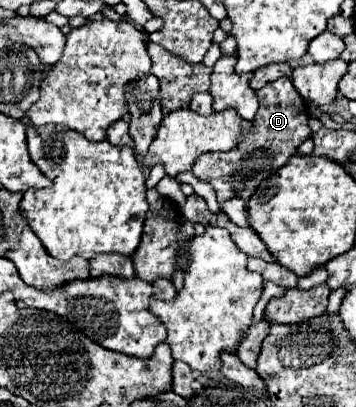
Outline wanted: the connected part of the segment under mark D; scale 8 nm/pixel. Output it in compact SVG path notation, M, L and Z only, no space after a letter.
M280 77L256 93L260 107L254 117L254 131L248 133L244 141L236 145L236 149L226 153L202 153L192 165L192 173L216 189L218 203L224 203L232 197L248 201L260 183L272 177L284 163L288 163L288 159L296 155L302 141L312 135L308 127L308 107L288 77Z

